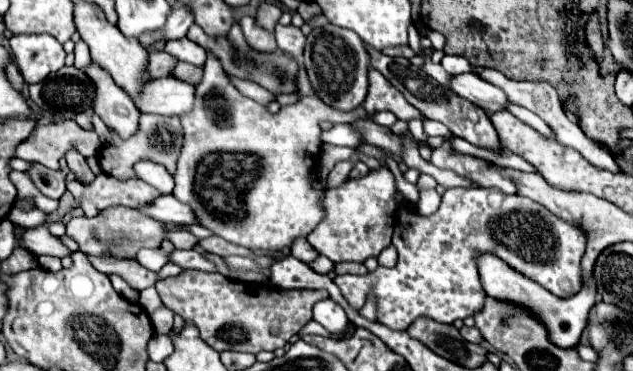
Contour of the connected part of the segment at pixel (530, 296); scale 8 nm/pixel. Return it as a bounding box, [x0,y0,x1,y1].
[475,253,595,347]

